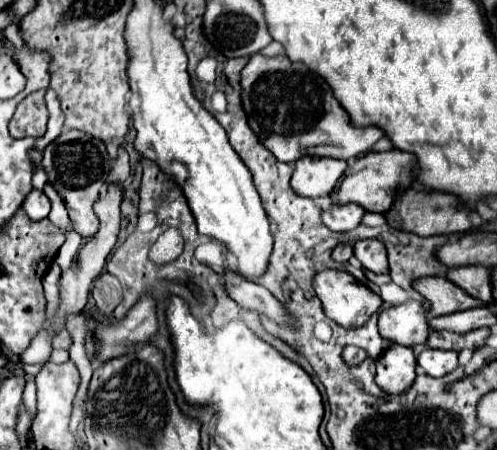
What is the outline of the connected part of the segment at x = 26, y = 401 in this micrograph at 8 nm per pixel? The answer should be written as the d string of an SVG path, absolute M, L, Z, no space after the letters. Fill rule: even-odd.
M27 379L25 395L23 395L23 405L25 405L25 409L27 409L27 413L31 417L37 413L37 407L35 407L35 383L33 383L33 379Z

